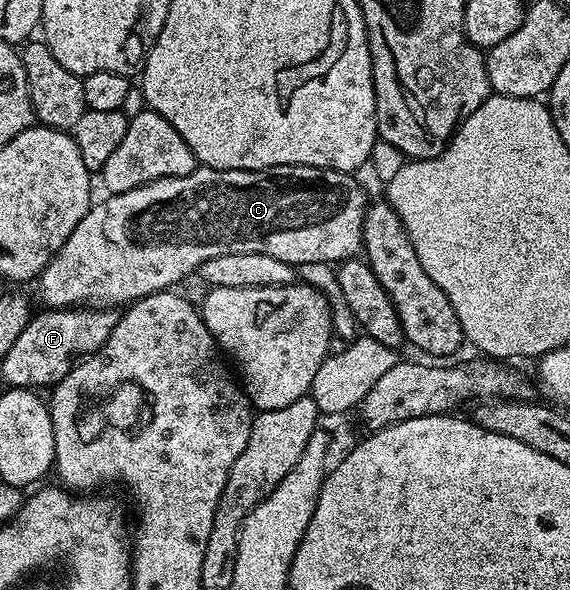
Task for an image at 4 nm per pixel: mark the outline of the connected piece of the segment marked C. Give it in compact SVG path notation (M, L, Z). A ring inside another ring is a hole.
M277 165L267 169L208 169L195 167L191 173L183 177L165 177L147 185L136 187L132 191L110 193L102 202L91 204L89 211L76 223L76 231L68 235L64 247L56 251L56 255L44 267L44 271L36 278L38 297L43 301L46 309L68 309L71 307L119 307L127 303L139 301L153 293L169 290L177 281L185 279L189 273L193 274L204 262L216 255L228 255L240 251L260 251L260 255L273 255L276 259L284 259L284 263L297 266L302 263L320 263L329 261L341 263L357 258L363 252L362 228L368 198L364 190L358 186L357 176L341 173L335 169L317 169L307 165Z

